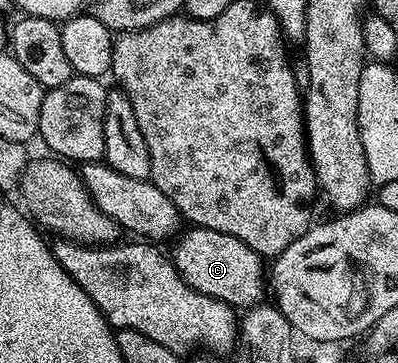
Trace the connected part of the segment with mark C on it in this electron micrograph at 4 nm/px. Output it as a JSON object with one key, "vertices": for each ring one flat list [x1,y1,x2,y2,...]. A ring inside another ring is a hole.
{"vertices":[[190,226,185,230,176,236,177,244,171,250,171,258,179,277,183,277,191,289,223,301,234,309,256,307,264,300,261,299,264,295,266,298,267,263,262,255,251,249,251,245,243,245,239,237,215,229]]}

